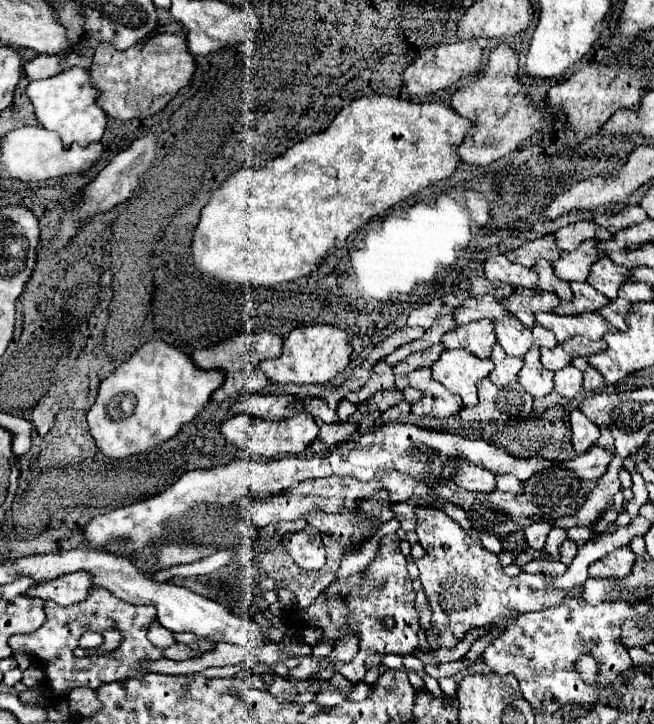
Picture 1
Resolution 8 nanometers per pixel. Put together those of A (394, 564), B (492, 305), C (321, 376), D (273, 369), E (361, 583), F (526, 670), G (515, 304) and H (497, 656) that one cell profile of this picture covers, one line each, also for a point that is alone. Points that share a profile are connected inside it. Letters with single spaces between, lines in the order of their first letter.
A E
B
C D
F H
G

